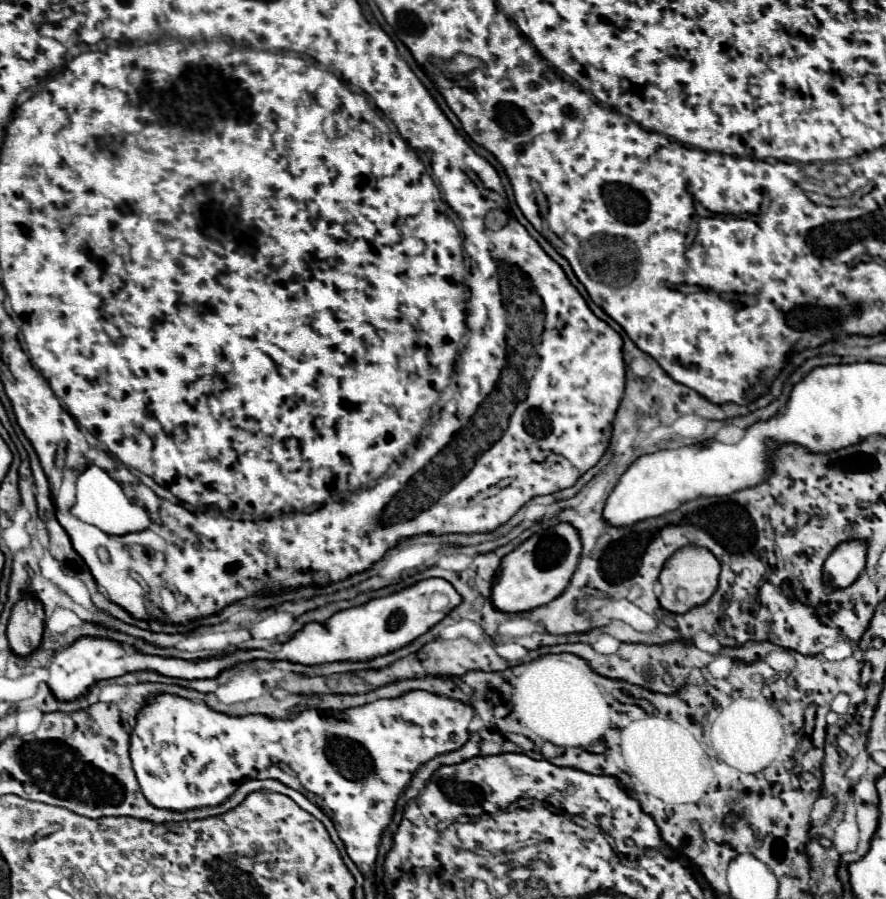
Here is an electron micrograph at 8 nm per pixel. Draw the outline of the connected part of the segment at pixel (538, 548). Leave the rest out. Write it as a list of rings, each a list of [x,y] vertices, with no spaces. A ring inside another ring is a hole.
[[[557,524],[531,536],[501,560],[491,586],[491,604],[495,610],[505,614],[529,612],[537,606],[549,604],[567,588],[577,568],[579,554],[581,542],[577,538],[577,530],[569,524]]]

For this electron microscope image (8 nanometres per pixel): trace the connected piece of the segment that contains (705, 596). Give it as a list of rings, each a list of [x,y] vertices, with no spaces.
[[[685,546],[677,550],[665,564],[659,582],[661,582],[661,596],[659,604],[663,610],[673,614],[685,614],[695,606],[705,604],[717,590],[717,578],[719,578],[719,562],[709,554],[709,550],[701,550],[699,546]]]

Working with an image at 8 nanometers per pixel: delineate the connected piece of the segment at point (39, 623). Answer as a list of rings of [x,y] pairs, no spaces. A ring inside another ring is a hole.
[[[23,596],[11,612],[7,624],[7,638],[11,650],[19,658],[27,658],[43,638],[43,606],[31,596]]]

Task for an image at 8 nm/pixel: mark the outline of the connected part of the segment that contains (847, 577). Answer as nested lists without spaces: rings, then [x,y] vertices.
[[[845,542],[825,560],[825,574],[833,590],[851,586],[865,568],[865,544],[863,542]]]

